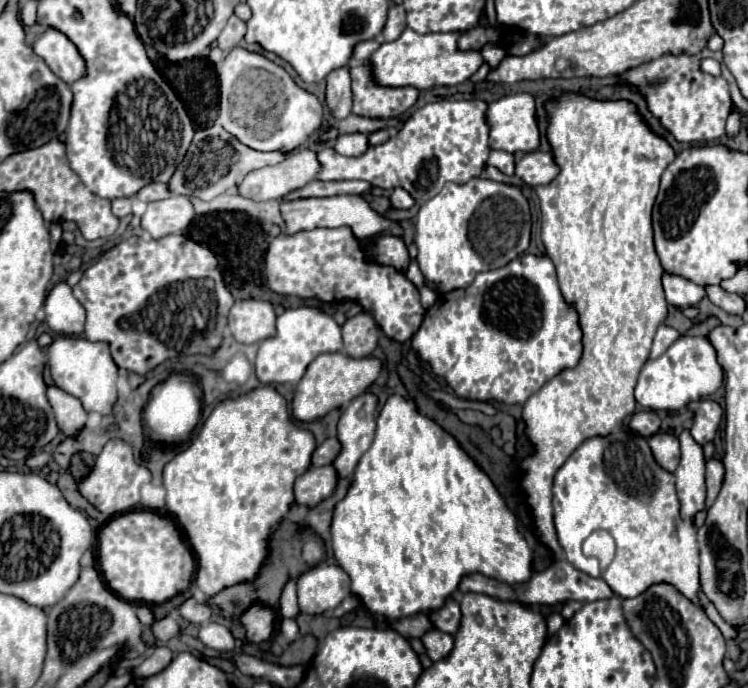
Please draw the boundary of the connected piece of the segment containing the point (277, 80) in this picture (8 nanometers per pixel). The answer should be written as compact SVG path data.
M240 47L228 53L220 69L218 107L218 123L256 151L290 153L306 145L324 121L324 107L316 95L298 87L280 65Z

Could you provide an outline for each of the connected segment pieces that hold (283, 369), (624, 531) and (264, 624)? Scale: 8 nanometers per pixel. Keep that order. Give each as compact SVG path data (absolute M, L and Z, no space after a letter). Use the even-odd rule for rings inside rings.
M296 307L286 309L276 321L276 335L264 339L258 349L256 357L256 375L262 383L298 383L308 365L320 353L334 353L342 351L342 335L340 325L334 321L332 315L316 309L316 307Z
M616 429L608 437L592 437L584 441L568 461L558 469L554 477L554 525L558 541L566 553L566 559L590 577L602 577L610 589L624 597L638 597L650 585L668 583L696 607L702 607L698 601L700 593L700 561L698 561L698 539L696 527L692 521L686 521L680 515L678 495L674 489L674 473L662 469L648 447L648 441L642 435L636 435L628 429ZM596 529L608 531L616 539L616 557L606 571L600 571L596 557L586 557L580 551L582 541Z
M260 603L252 605L242 617L240 621L246 627L246 637L252 643L262 643L266 639L270 639L272 631L274 631L274 621L276 621L276 613L268 607L262 607Z

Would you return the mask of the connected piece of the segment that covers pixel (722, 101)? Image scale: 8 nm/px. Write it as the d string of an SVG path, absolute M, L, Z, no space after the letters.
M666 53L666 55L658 57L658 59L646 61L646 63L638 65L638 67L628 69L626 73L618 75L618 85L628 85L628 87L636 89L644 97L644 101L648 105L648 111L680 143L712 143L712 141L716 141L716 139L720 139L724 135L726 117L730 113L730 107L732 107L728 83L726 83L726 79L722 75L714 77L710 73L704 73L700 69L700 57L698 55L688 55L688 53L672 55L672 53Z

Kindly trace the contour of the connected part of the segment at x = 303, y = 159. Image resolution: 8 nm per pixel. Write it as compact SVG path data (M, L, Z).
M302 147L298 153L286 157L286 161L278 165L248 173L240 183L240 195L254 201L280 199L288 191L314 181L318 177L318 169L322 169L322 165L318 165L316 151Z

